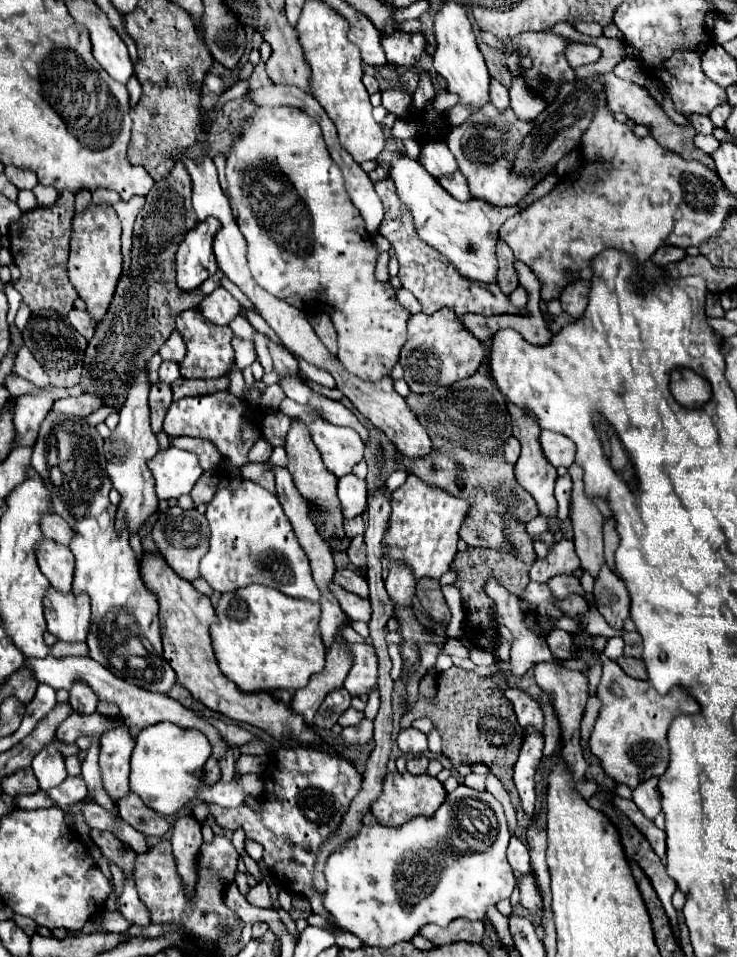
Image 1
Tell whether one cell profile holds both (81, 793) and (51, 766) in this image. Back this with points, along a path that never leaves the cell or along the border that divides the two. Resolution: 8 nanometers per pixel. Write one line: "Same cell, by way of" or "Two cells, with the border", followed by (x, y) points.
Two cells, with the border (46, 791), (58, 787), (60, 784), (63, 784), (63, 781), (65, 781), (65, 779), (68, 776)

